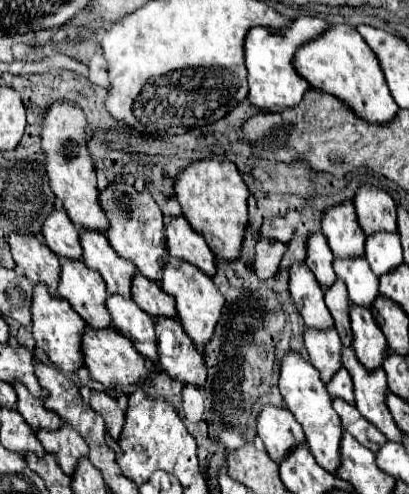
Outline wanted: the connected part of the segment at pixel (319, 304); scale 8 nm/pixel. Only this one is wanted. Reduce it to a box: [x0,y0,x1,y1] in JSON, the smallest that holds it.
[290,265,334,329]

